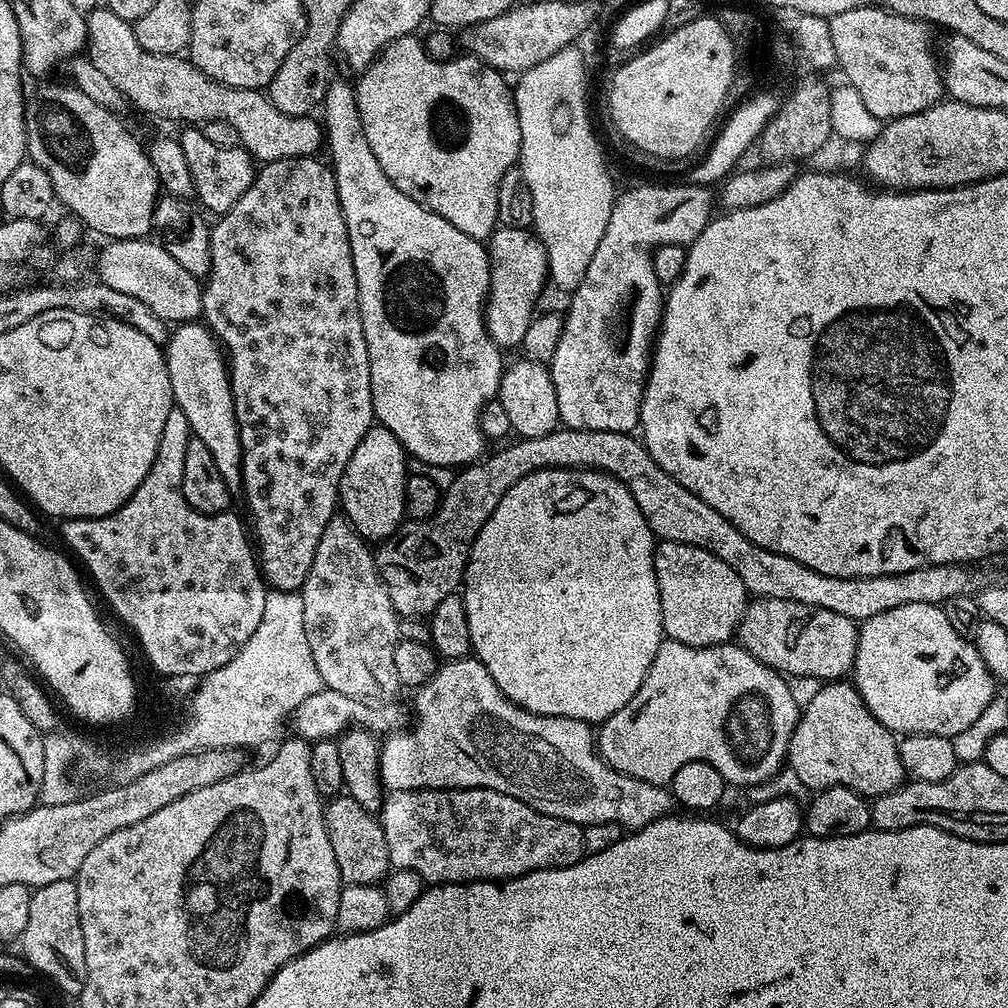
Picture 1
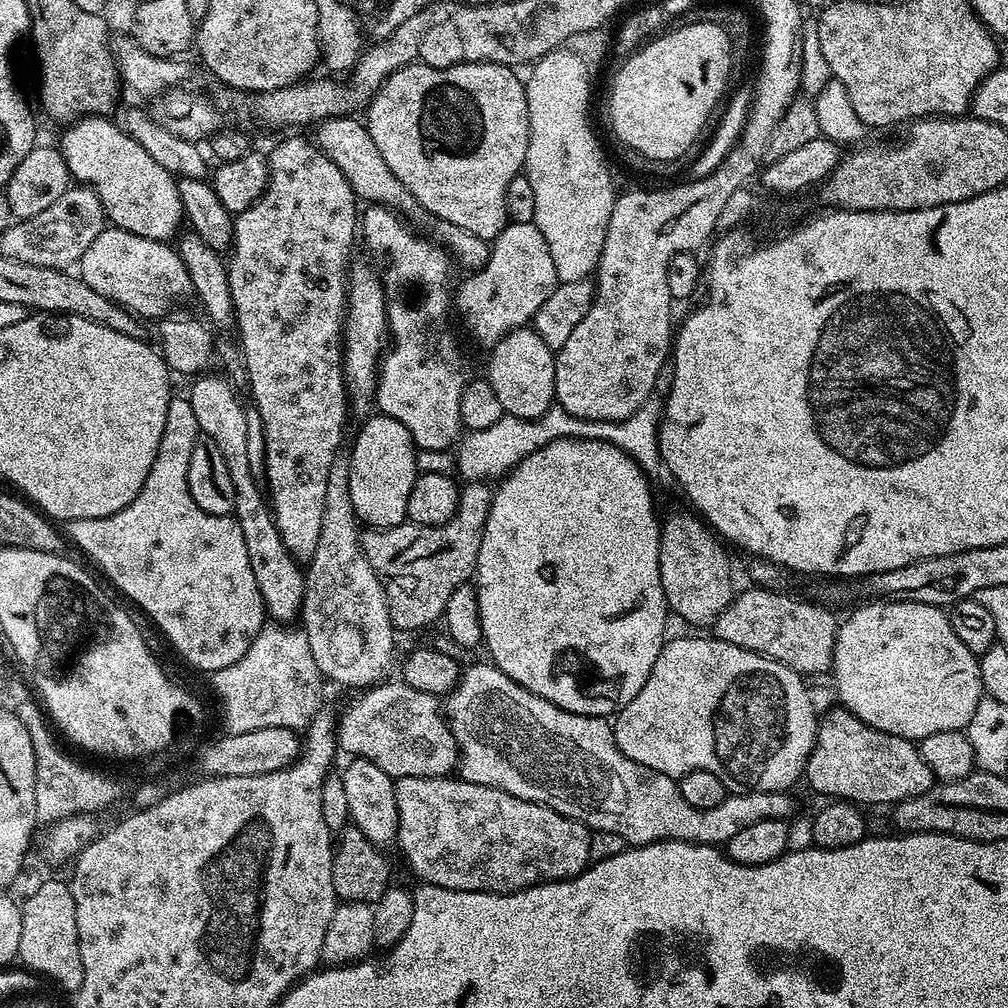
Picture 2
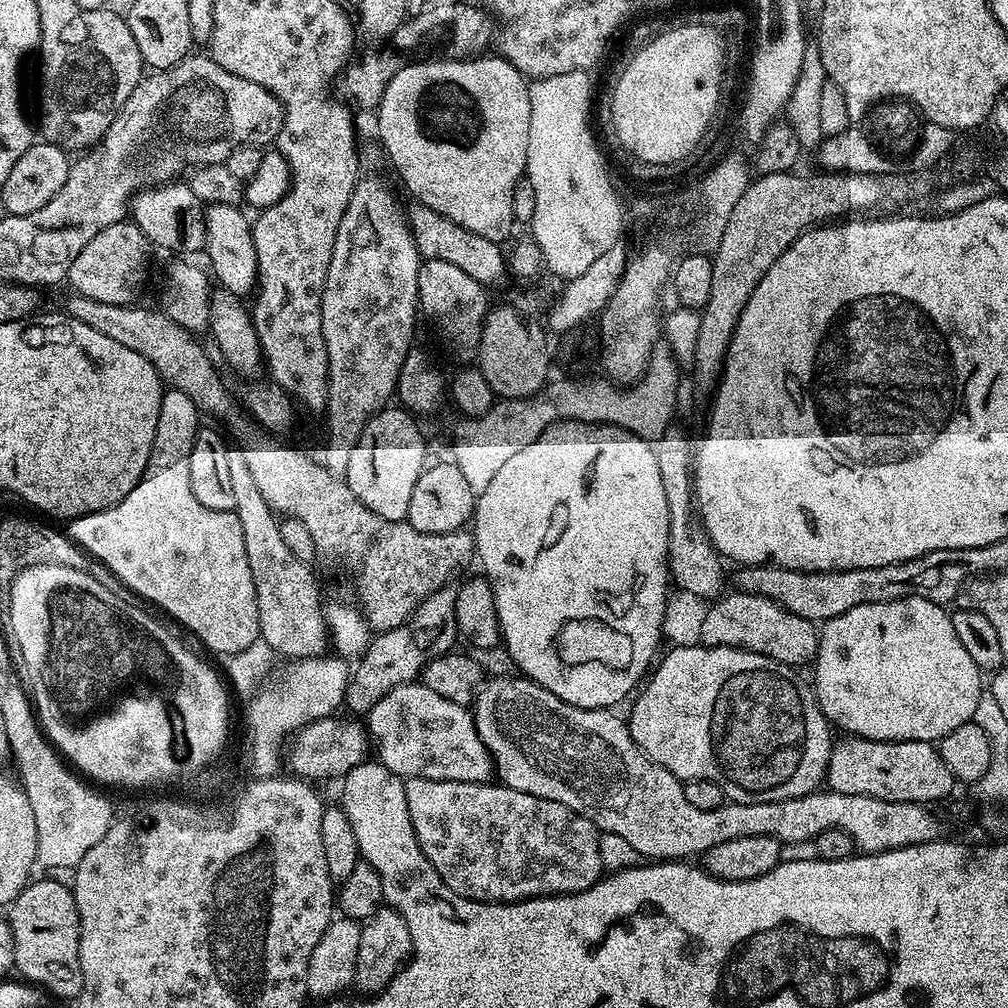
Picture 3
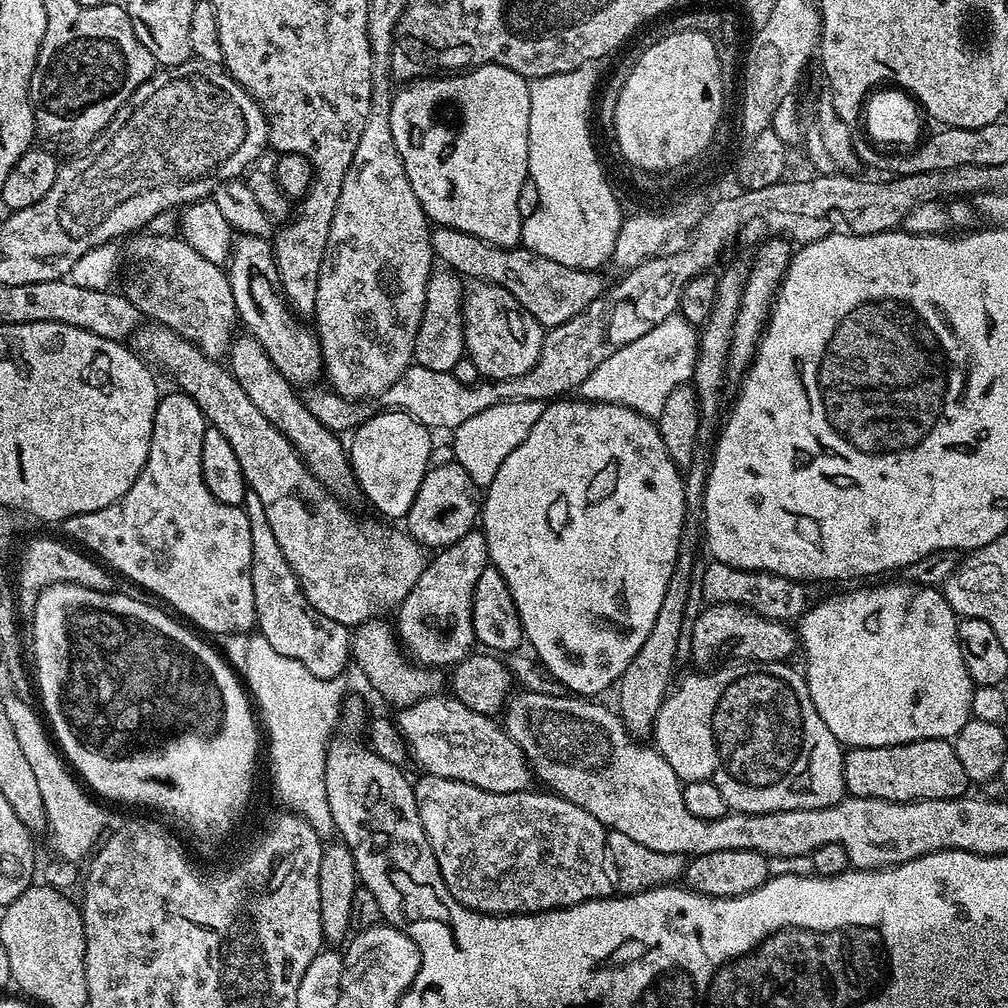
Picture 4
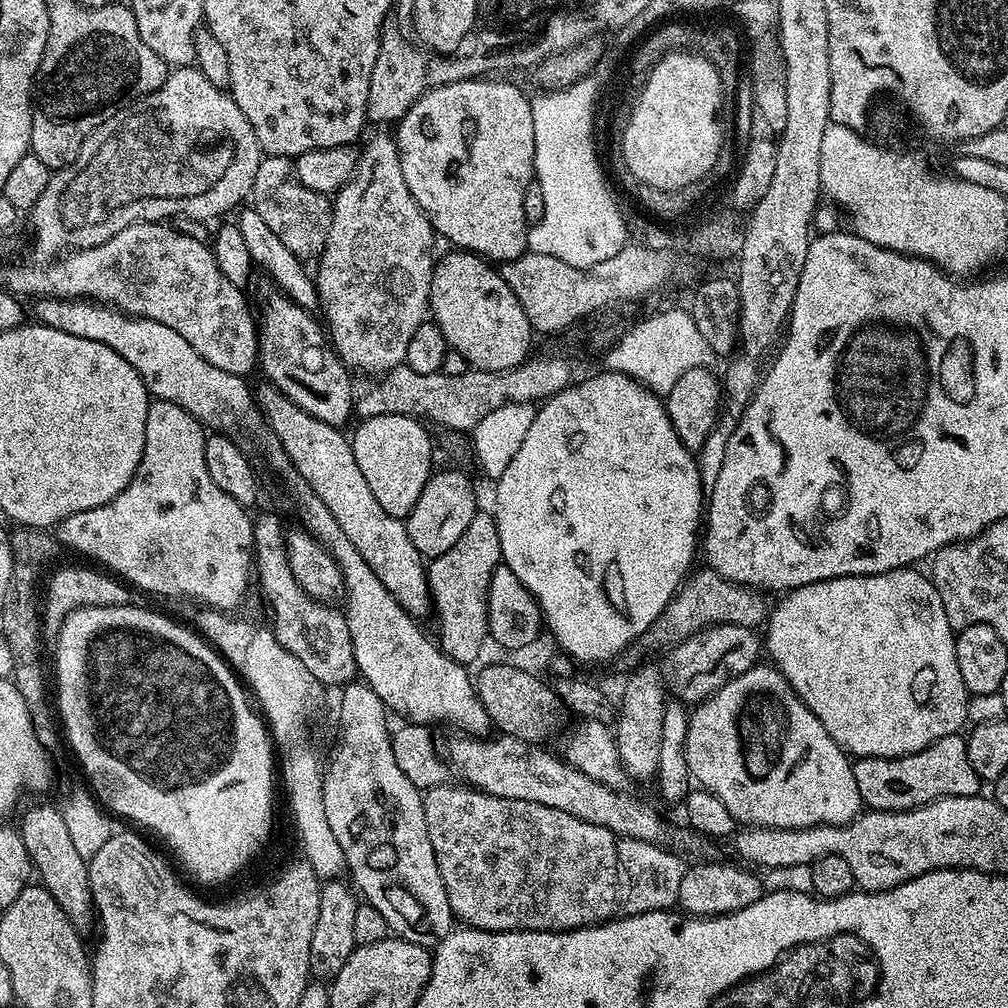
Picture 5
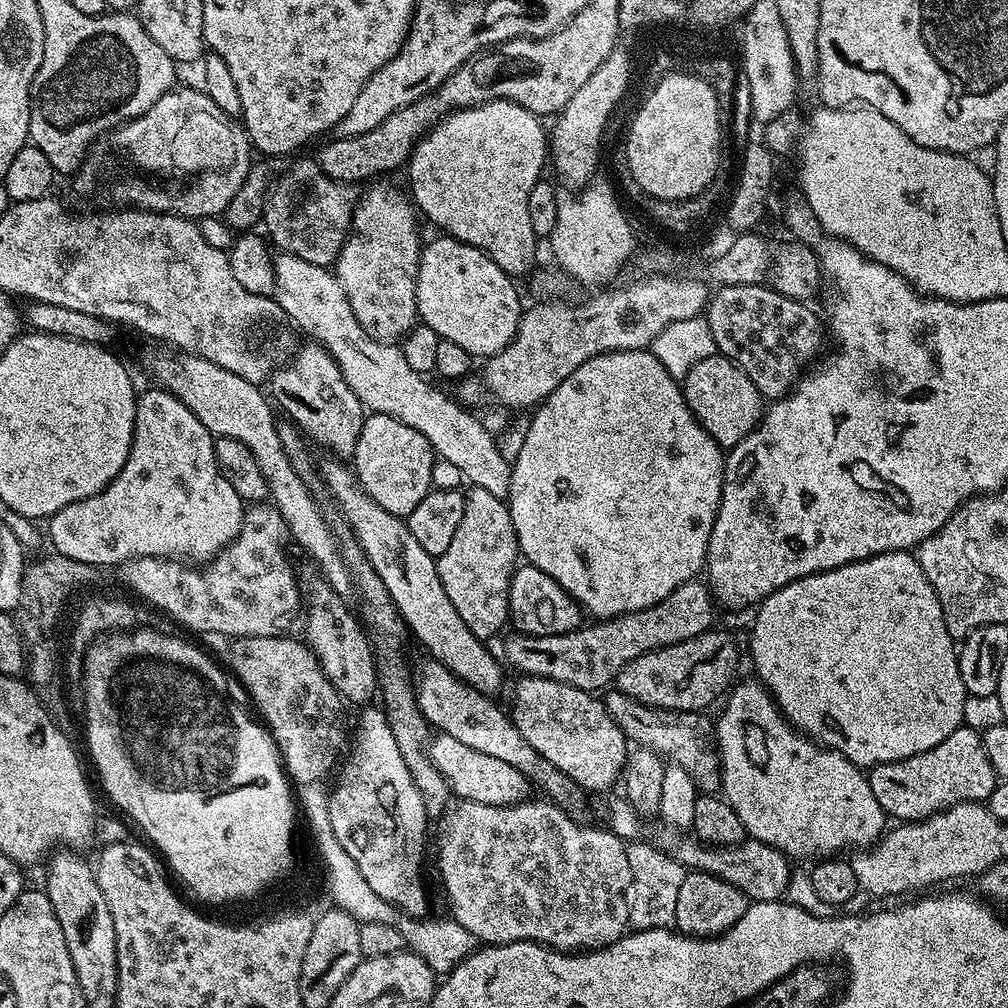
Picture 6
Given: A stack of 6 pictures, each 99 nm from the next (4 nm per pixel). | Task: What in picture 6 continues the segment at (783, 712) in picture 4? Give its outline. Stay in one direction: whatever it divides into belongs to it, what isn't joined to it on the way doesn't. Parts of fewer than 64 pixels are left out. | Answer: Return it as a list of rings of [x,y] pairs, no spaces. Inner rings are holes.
[[[751,679],[737,688],[735,685],[727,693],[723,701],[724,709],[720,717],[714,720],[714,743],[720,757],[722,796],[734,814],[738,814],[738,822],[742,822],[745,833],[751,839],[778,849],[793,861],[812,862],[817,858],[844,854],[844,851],[871,848],[886,831],[886,814],[882,806],[878,806],[874,790],[870,790],[867,775],[842,754],[797,732],[780,713],[771,692],[759,679]]]

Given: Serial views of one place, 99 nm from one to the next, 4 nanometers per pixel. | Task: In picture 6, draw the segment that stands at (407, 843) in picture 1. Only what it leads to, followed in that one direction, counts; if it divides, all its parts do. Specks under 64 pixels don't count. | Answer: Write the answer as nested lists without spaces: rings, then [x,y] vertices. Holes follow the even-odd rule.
[[[529,798],[522,804],[510,806],[482,806],[482,802],[457,799],[456,805],[453,803],[447,809],[443,817],[444,826],[440,832],[440,878],[444,882],[444,892],[448,895],[448,904],[452,907],[451,919],[457,920],[463,928],[470,930],[470,934],[476,936],[477,941],[485,945],[533,940],[535,944],[546,944],[549,948],[556,948],[560,952],[583,952],[594,948],[605,948],[625,935],[628,928],[630,914],[628,895],[632,885],[630,861],[626,858],[628,844],[613,832],[609,832],[607,827],[587,828],[586,825],[576,821],[579,819],[573,818],[557,804],[536,799]]]

